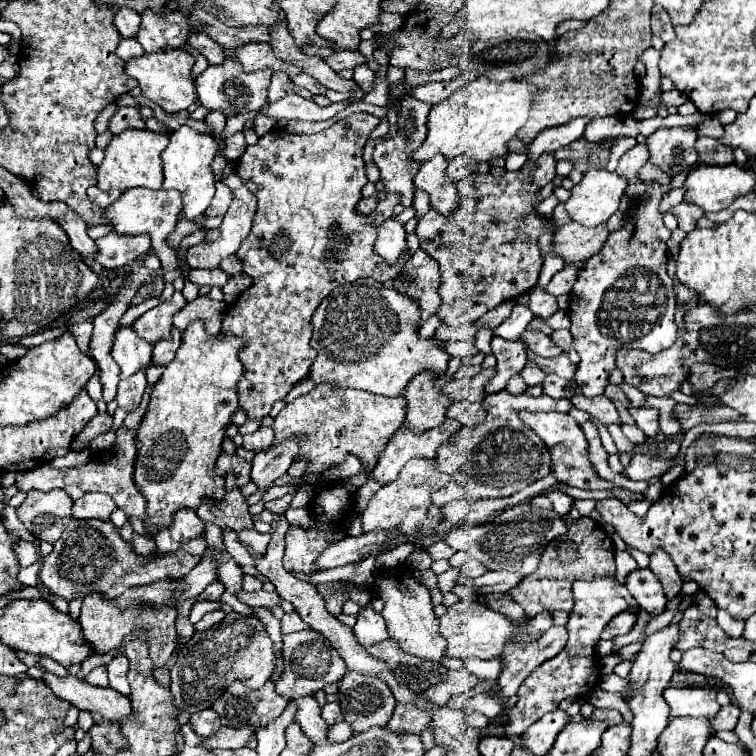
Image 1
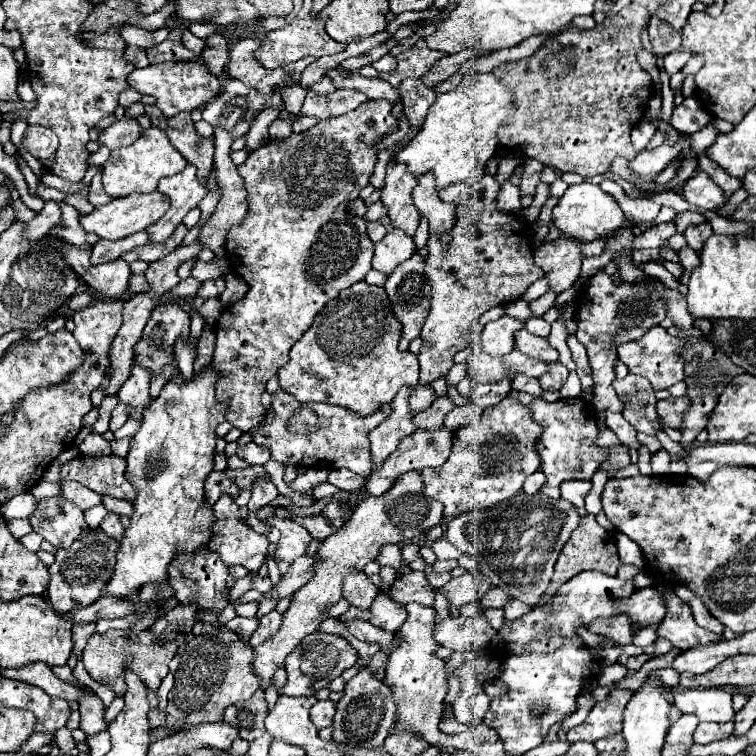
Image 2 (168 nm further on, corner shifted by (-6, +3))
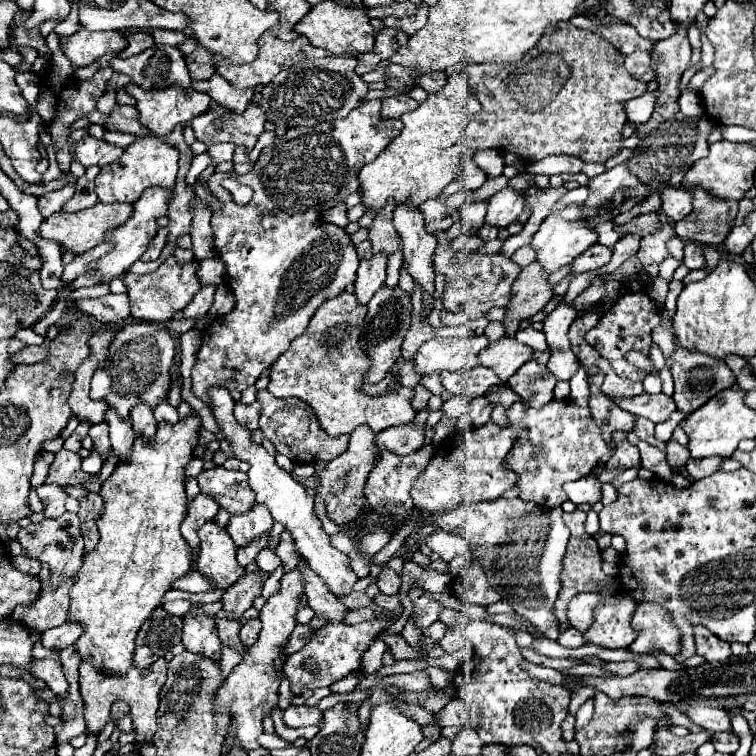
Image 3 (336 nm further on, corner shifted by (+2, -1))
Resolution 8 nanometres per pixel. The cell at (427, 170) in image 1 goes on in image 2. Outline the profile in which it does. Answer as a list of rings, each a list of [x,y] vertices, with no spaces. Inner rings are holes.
[[[426,172],[418,178],[418,184],[412,192],[412,202],[420,214],[424,214],[430,222],[430,234],[438,234],[446,244],[450,242],[450,230],[456,222],[456,206],[440,200],[436,192],[436,180],[432,172]]]

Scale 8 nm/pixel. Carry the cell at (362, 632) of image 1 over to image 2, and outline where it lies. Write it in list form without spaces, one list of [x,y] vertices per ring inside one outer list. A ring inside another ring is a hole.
[[[364,572],[350,574],[344,578],[344,598],[360,610],[370,610],[378,592],[380,590],[366,578]]]

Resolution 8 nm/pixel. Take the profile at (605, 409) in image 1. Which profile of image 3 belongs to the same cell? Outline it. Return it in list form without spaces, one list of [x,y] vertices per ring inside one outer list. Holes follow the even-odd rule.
[[[614,432],[614,442],[616,442],[616,454],[606,462],[608,470],[614,468],[640,468],[640,454],[638,448],[632,446],[626,440],[624,432]]]

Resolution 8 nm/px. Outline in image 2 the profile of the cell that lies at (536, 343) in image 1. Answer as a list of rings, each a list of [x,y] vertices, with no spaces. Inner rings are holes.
[[[526,328],[516,332],[516,348],[532,358],[544,360],[544,362],[556,362],[558,360],[558,352],[550,346],[550,342],[542,336],[534,336],[530,334]]]

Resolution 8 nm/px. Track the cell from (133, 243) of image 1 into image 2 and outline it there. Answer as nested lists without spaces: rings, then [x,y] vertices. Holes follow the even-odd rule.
[[[136,232],[132,236],[126,236],[122,240],[116,240],[116,242],[108,242],[108,240],[98,240],[92,248],[92,256],[90,256],[90,262],[92,264],[102,264],[102,262],[110,262],[110,260],[116,260],[120,258],[124,252],[128,250],[134,250],[138,246],[144,246],[150,242],[150,236],[148,232]]]

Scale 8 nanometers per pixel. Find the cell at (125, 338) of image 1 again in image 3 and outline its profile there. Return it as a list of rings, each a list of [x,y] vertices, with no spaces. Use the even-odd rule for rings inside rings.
[[[108,408],[104,420],[106,420],[108,428],[110,428],[110,442],[112,442],[112,450],[114,450],[116,458],[118,458],[118,462],[130,460],[130,452],[132,452],[132,444],[134,444],[132,420],[130,418],[120,420],[112,408]]]

